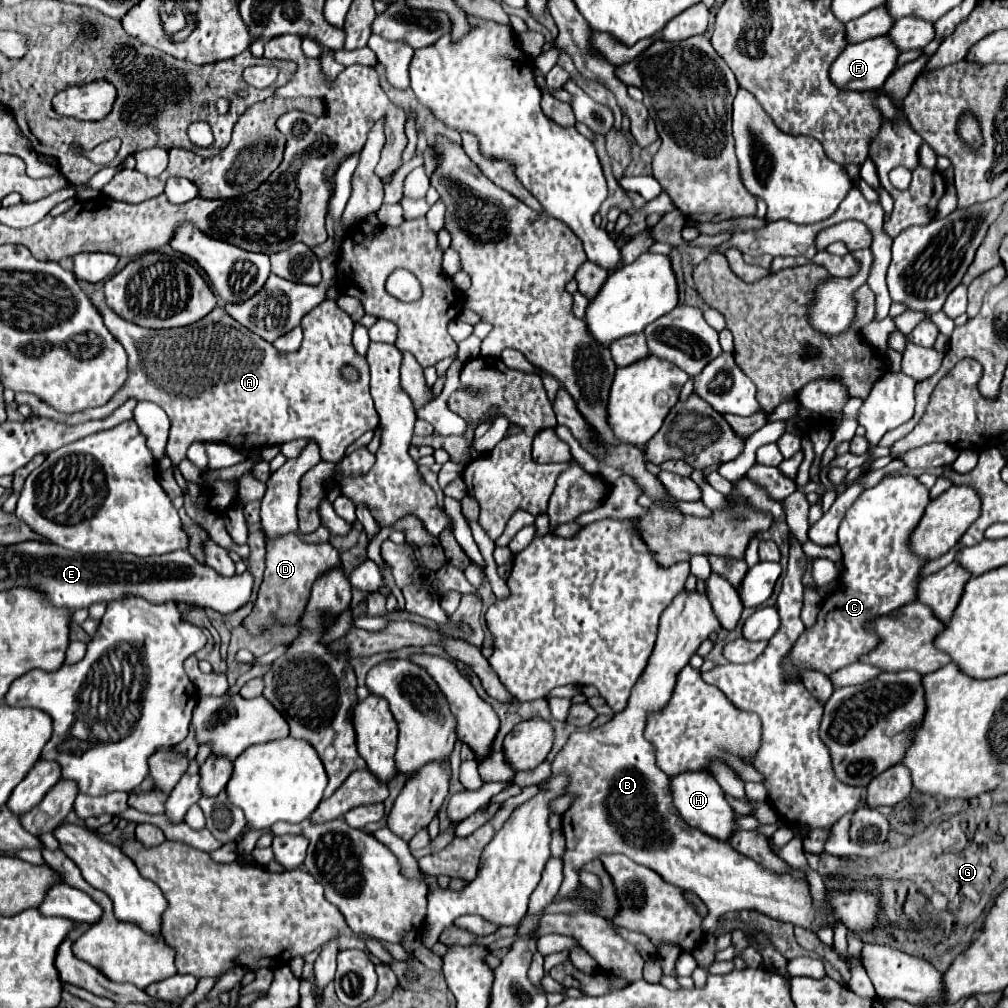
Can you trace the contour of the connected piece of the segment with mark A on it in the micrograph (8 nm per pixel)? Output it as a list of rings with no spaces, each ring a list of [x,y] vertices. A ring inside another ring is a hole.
[[[93,301],[93,305],[97,305],[97,311],[101,313],[105,327],[125,347],[129,355],[129,377],[127,383],[121,387],[121,391],[117,391],[117,395],[107,405],[81,411],[75,415],[65,415],[61,411],[57,413],[57,409],[37,399],[37,395],[33,397],[29,393],[17,393],[15,395],[17,404],[31,405],[33,413],[39,417],[49,417],[59,423],[77,425],[77,423],[103,419],[111,415],[117,407],[121,407],[121,403],[125,403],[131,397],[137,401],[157,403],[171,419],[167,457],[171,459],[173,465],[179,465],[181,459],[187,457],[187,449],[195,441],[227,443],[235,451],[241,451],[241,449],[283,445],[299,437],[315,439],[321,451],[321,459],[339,463],[343,459],[345,449],[357,437],[361,437],[365,431],[375,431],[379,425],[377,411],[369,395],[369,365],[365,357],[357,355],[353,349],[352,333],[355,323],[345,311],[337,307],[335,301],[323,301],[303,317],[305,339],[301,349],[295,353],[279,353],[271,343],[265,343],[259,335],[251,333],[247,327],[241,327],[223,307],[215,307],[209,315],[205,315],[203,319],[187,327],[145,329],[117,317],[115,311],[105,305],[105,301]],[[347,365],[359,371],[357,383],[349,383],[343,379],[341,369]]]

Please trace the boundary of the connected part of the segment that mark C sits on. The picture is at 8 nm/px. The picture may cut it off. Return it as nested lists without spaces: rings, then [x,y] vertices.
[[[897,473],[887,475],[879,485],[865,489],[851,505],[839,527],[839,545],[843,551],[839,591],[825,597],[815,625],[807,627],[797,643],[793,643],[781,665],[787,681],[801,679],[803,671],[821,671],[831,677],[839,667],[857,663],[881,643],[879,635],[867,629],[867,625],[917,601],[917,585],[921,581],[919,571],[927,559],[911,551],[911,533],[915,531],[917,521],[921,521],[929,501],[929,489],[915,475]]]

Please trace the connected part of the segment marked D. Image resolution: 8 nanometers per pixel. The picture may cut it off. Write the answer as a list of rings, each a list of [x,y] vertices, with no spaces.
[[[289,533],[275,539],[265,537],[265,549],[265,573],[259,587],[259,597],[251,615],[245,619],[245,627],[253,635],[259,635],[257,627],[267,625],[273,619],[295,621],[309,601],[311,583],[317,579],[317,575],[327,569],[339,567],[341,563],[339,553],[331,543],[305,543],[299,539],[299,533]]]

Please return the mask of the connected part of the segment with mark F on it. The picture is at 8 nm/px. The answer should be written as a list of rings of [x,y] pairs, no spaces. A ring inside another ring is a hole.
[[[881,35],[881,37],[873,37],[867,41],[861,41],[857,45],[847,45],[843,49],[843,53],[835,59],[833,67],[831,67],[831,81],[841,87],[841,89],[849,89],[849,91],[875,91],[875,89],[883,89],[887,77],[891,75],[891,71],[897,65],[901,51],[895,47],[895,43],[891,41],[889,35]]]

